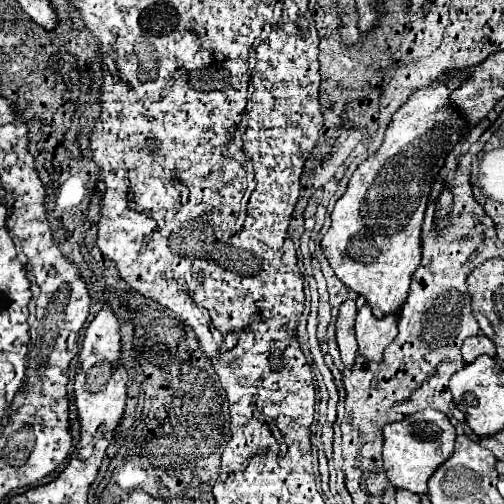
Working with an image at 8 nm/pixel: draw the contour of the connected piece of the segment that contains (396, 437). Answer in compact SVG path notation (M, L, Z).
M426 409L406 417L404 421L390 423L382 429L384 433L384 473L396 489L406 489L416 495L426 493L426 483L432 473L452 457L456 443L456 431L442 411Z

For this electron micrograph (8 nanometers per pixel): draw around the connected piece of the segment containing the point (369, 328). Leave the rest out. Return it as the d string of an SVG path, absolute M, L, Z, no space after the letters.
M368 305L358 311L356 317L356 339L358 339L358 353L368 357L368 361L382 361L384 349L394 341L398 335L396 329L396 315L376 319Z

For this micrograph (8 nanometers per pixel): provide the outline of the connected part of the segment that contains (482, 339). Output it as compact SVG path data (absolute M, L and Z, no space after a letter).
M478 333L478 335L474 335L462 343L462 357L466 363L472 363L480 355L492 355L492 357L496 355L494 343L484 333Z

